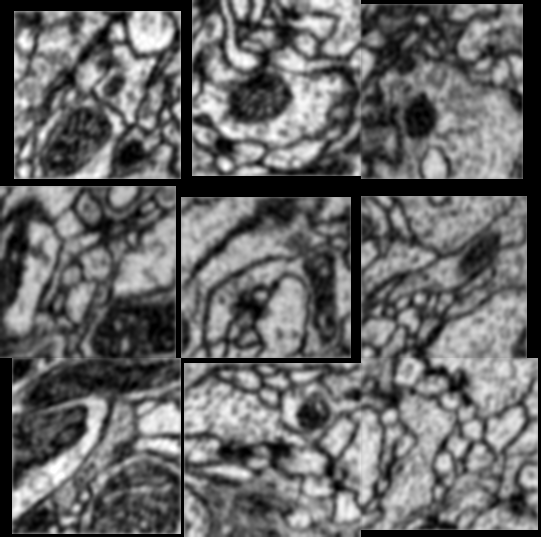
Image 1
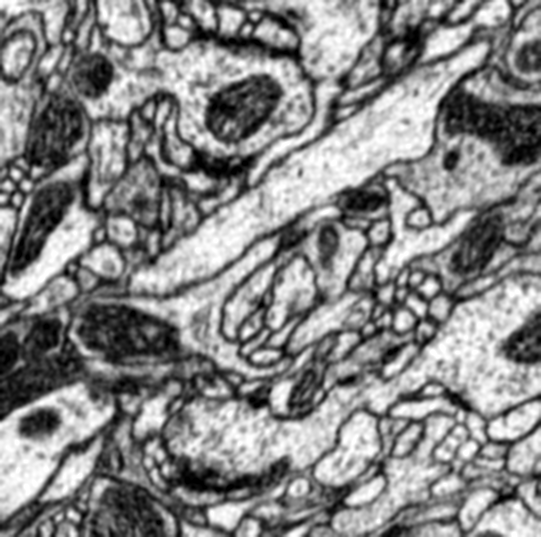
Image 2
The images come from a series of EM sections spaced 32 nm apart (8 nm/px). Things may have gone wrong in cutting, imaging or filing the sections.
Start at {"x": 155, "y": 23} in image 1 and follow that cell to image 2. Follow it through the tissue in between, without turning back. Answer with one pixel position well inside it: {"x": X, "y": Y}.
{"x": 123, "y": 14}

